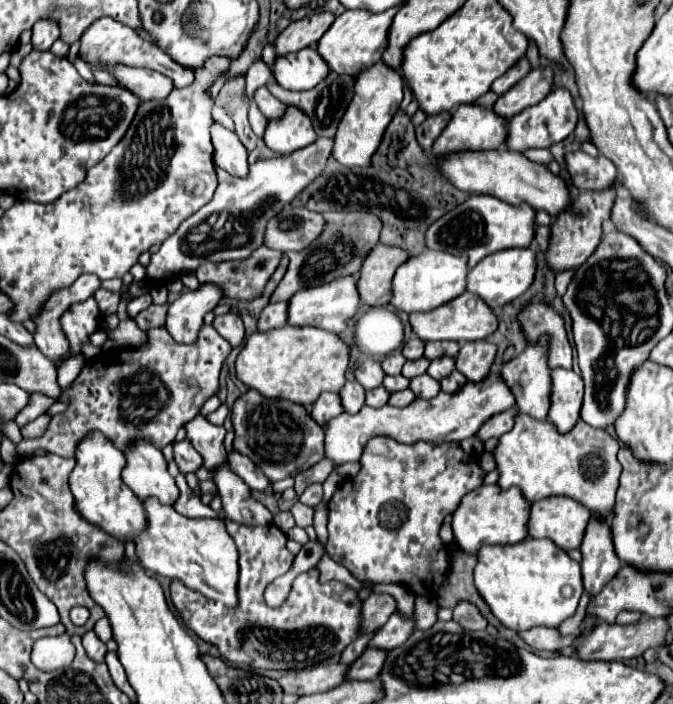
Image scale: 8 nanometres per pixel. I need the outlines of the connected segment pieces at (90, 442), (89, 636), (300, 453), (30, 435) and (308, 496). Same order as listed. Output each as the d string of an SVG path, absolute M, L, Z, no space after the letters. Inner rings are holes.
M92 431L76 447L76 467L70 475L70 489L76 499L76 509L92 523L104 529L108 535L126 541L134 539L142 529L146 529L146 515L142 501L130 491L122 481L122 467L126 465L124 455L110 445L100 431Z
M88 631L86 635L82 635L82 643L84 643L86 653L90 655L90 659L96 659L98 663L104 661L104 657L106 657L106 645L102 645L102 641L98 639L98 635L94 631Z
M248 389L232 407L232 425L236 431L234 449L252 459L270 481L280 481L310 469L324 457L324 429L298 403L262 397L258 391Z
M44 413L44 415L40 415L38 419L34 419L32 423L28 423L28 425L24 425L24 427L20 427L22 437L24 437L24 439L38 439L38 437L42 437L42 435L46 433L46 427L48 427L50 419L52 419L52 415Z
M312 483L310 487L306 487L306 491L300 495L300 501L308 507L314 507L322 501L322 485L320 483Z

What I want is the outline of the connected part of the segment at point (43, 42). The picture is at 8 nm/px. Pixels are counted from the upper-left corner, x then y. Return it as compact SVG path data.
M40 19L38 23L34 23L32 31L34 31L32 33L34 49L40 49L40 51L50 49L50 45L60 37L60 27L52 19Z

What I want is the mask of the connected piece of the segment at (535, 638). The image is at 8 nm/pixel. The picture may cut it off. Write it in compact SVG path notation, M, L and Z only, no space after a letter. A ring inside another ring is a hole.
M536 627L530 631L522 631L520 637L534 649L534 651L558 651L560 647L570 647L574 643L574 637L560 637L558 629L550 627Z

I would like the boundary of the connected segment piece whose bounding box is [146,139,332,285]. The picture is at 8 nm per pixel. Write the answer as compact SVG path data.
M318 139L316 143L294 151L292 155L264 159L250 165L246 177L236 177L220 167L218 173L218 189L202 211L184 219L152 255L150 265L146 267L146 279L152 285L166 283L170 277L178 277L182 269L194 271L202 263L218 263L218 261L232 261L232 259L246 259L250 251L260 247L264 241L266 223L284 207L288 205L310 181L314 181L326 167L326 161L332 153L332 139Z

